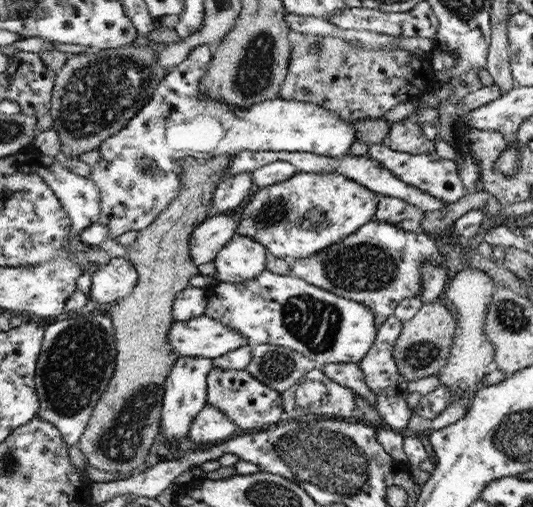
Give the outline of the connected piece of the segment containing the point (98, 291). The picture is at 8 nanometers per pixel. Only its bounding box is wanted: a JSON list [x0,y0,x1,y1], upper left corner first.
[90,257,138,308]

